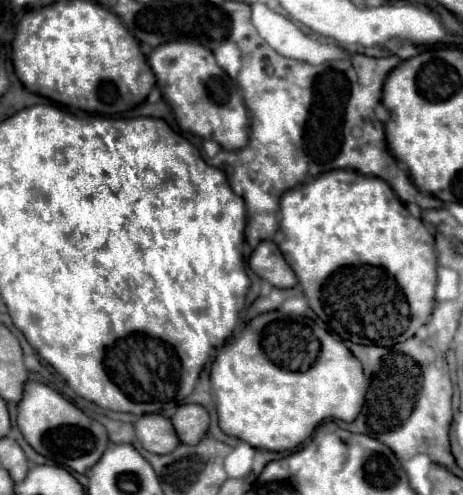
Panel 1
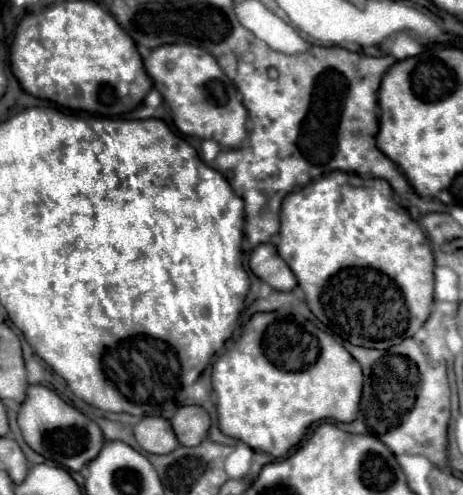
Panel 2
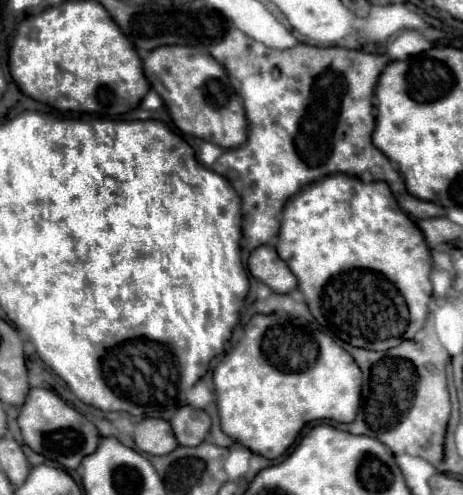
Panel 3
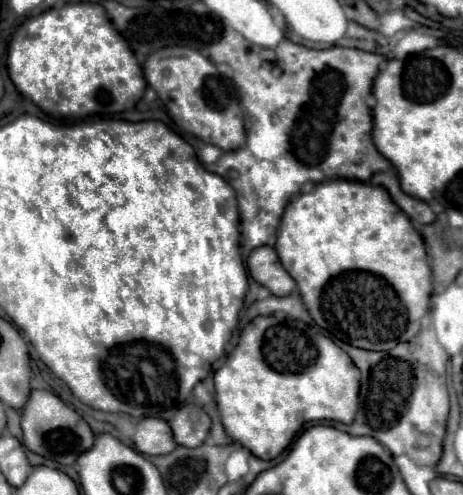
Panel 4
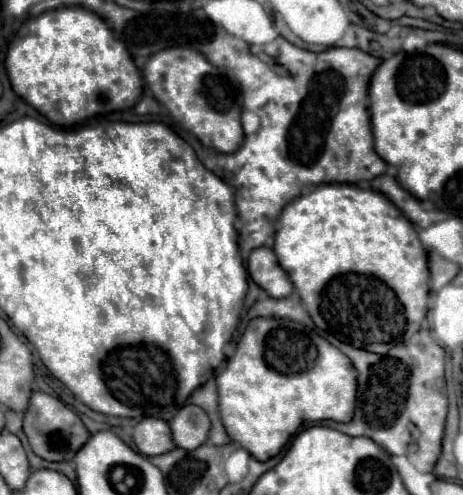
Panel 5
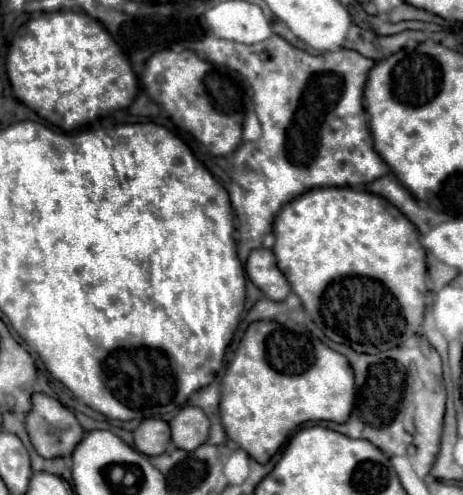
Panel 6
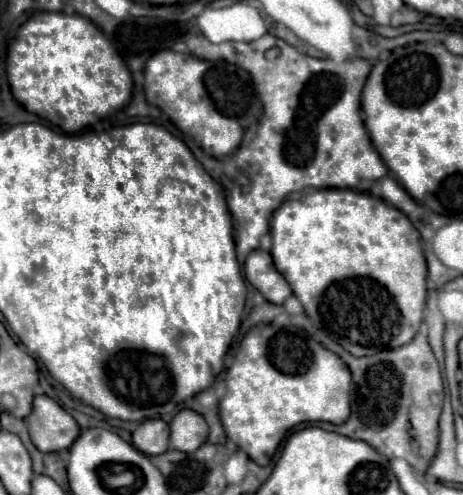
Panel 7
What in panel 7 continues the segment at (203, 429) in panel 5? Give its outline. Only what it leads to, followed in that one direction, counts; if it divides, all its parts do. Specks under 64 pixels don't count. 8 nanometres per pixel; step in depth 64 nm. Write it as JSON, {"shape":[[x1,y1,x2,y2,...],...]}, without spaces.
{"shape":[[184,408,170,422,170,444,182,452,194,452,208,438,208,424,202,414]]}

